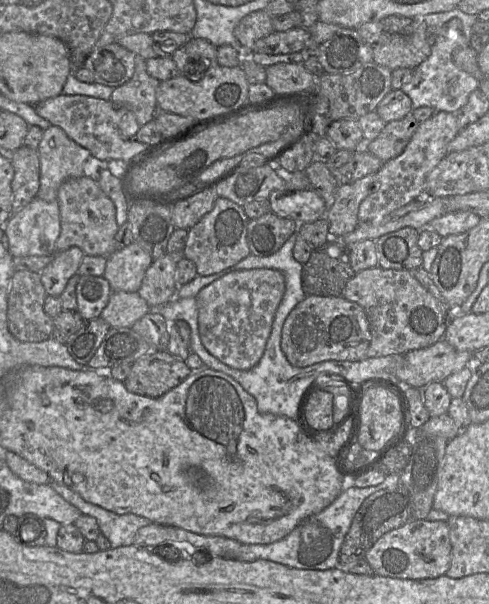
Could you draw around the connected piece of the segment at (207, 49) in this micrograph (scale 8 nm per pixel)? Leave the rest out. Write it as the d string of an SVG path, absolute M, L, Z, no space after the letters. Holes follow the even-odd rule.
M192 38L178 48L171 56L179 73L191 81L198 81L203 73L212 65L217 64L217 47L202 38ZM196 62L195 71L190 71L189 63Z

